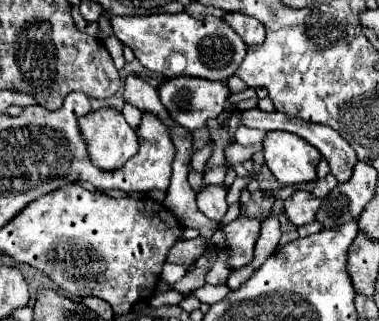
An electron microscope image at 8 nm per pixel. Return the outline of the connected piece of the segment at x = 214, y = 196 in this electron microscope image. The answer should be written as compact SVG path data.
M219 183L219 185L209 185L205 191L201 191L197 195L197 207L201 213L205 213L209 219L213 221L221 221L227 213L227 201L225 201L225 195L227 195L229 187Z

